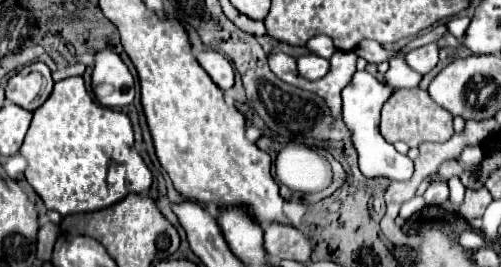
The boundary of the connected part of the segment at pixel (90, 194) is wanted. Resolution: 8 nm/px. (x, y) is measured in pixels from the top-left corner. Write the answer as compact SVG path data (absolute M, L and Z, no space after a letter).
M81 76L57 82L47 102L37 112L33 112L33 122L21 146L21 156L27 160L25 168L27 182L43 198L47 210L55 210L61 216L103 210L123 200L131 192L141 196L149 194L153 182L151 170L133 148L133 128L129 116L119 110L111 110L97 104L85 90L85 82Z

